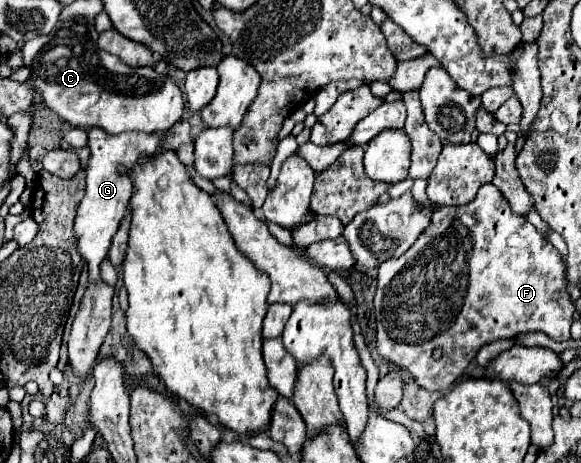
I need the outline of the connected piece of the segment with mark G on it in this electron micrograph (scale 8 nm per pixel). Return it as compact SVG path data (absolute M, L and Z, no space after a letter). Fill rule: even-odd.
M91 127L87 147L91 151L85 167L87 175L87 189L85 197L77 209L77 221L75 221L75 233L77 233L77 249L83 255L83 259L89 263L89 281L99 279L99 265L107 257L107 251L111 247L111 239L117 233L117 227L127 211L129 199L133 195L133 181L129 175L121 173L121 167L127 171L137 165L139 157L153 157L161 143L165 139L165 133L161 135L149 135L141 131L129 131L121 135L109 135L103 129Z

